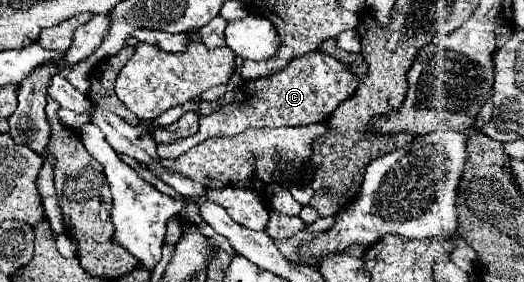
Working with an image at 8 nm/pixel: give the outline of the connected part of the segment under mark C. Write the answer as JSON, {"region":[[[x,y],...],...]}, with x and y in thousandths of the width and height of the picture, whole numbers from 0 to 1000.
{"region":[[[613,181],[582,188],[574,202],[555,209],[555,223],[525,266],[464,287],[452,309],[448,351],[441,365],[418,379],[395,415],[384,415],[384,443],[372,479],[323,514],[307,507],[300,514],[300,543],[307,564],[338,564],[345,543],[361,535],[365,521],[387,507],[399,486],[443,486],[475,450],[567,450],[616,436],[632,415],[647,365],[655,365],[677,330],[685,294],[685,273],[643,209]]]}

